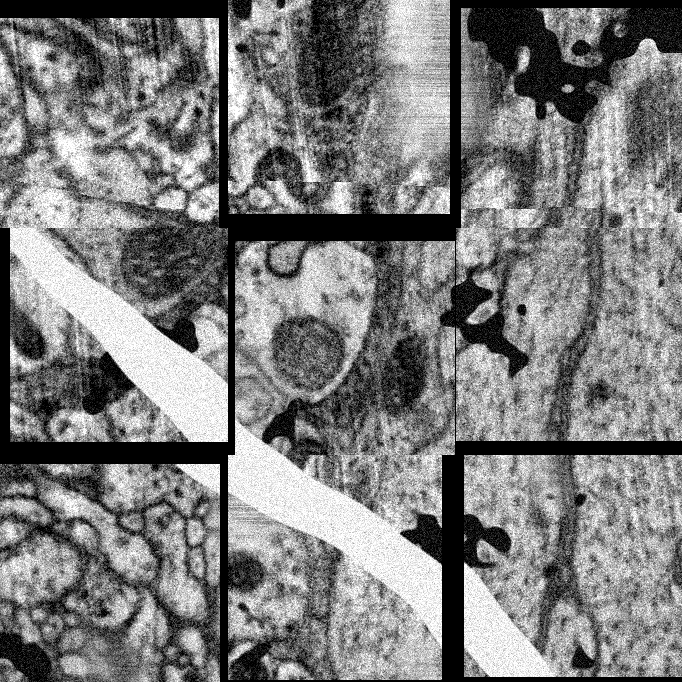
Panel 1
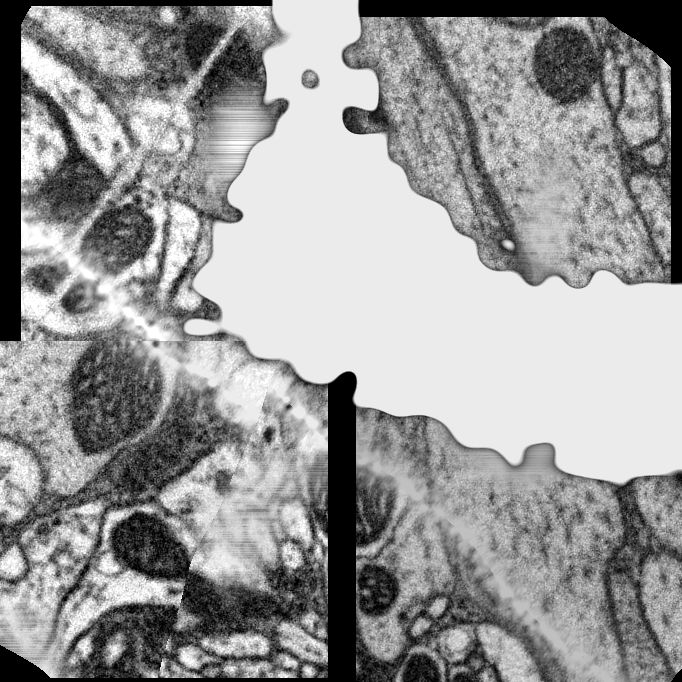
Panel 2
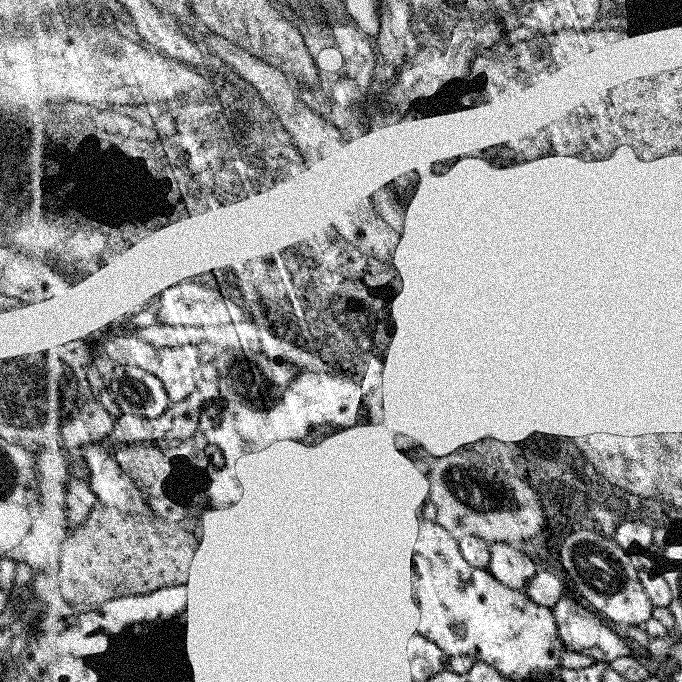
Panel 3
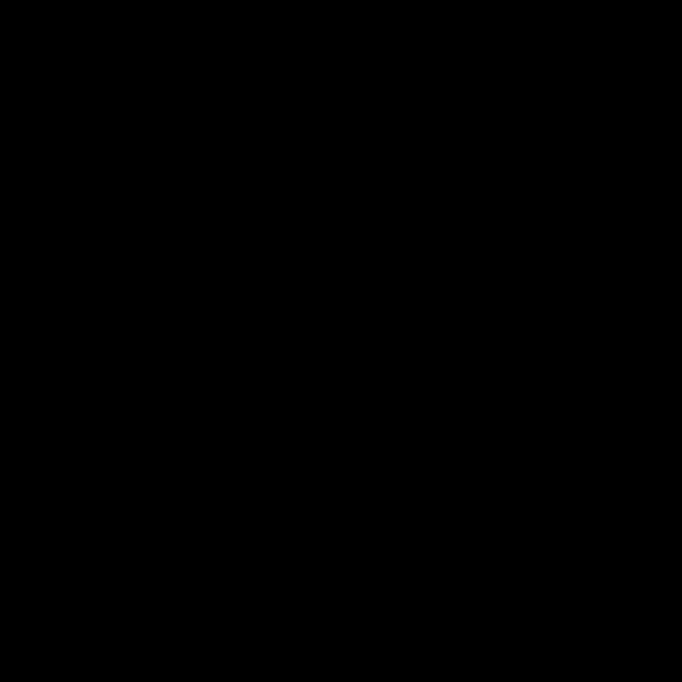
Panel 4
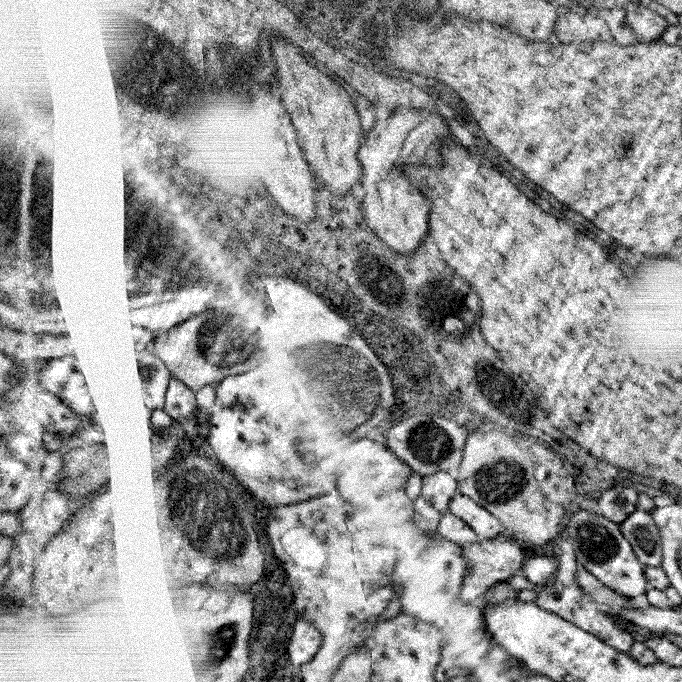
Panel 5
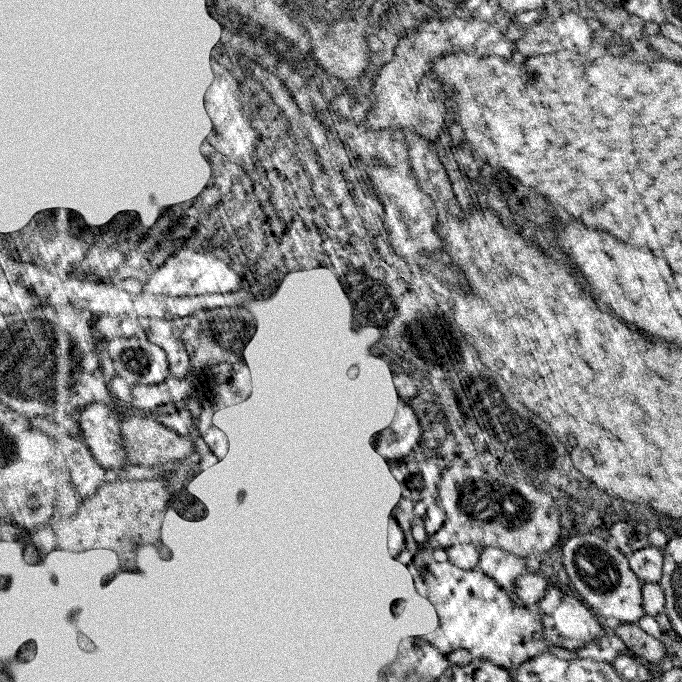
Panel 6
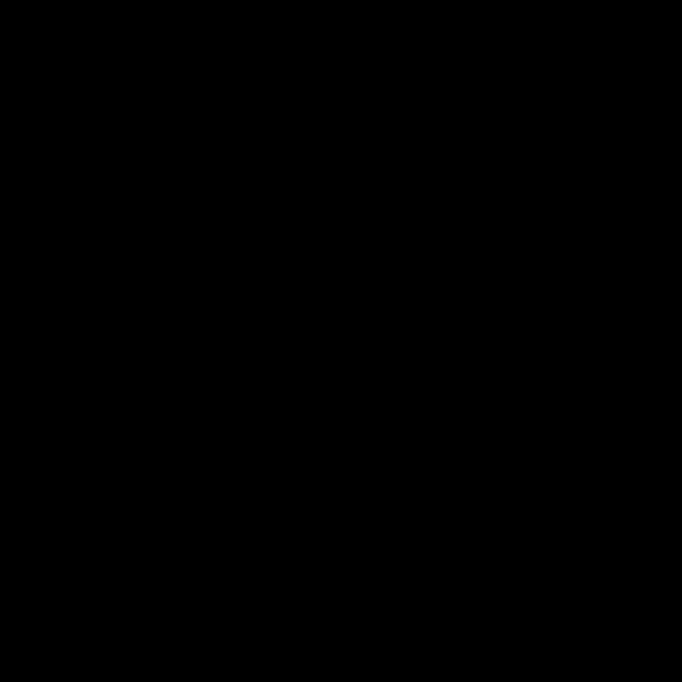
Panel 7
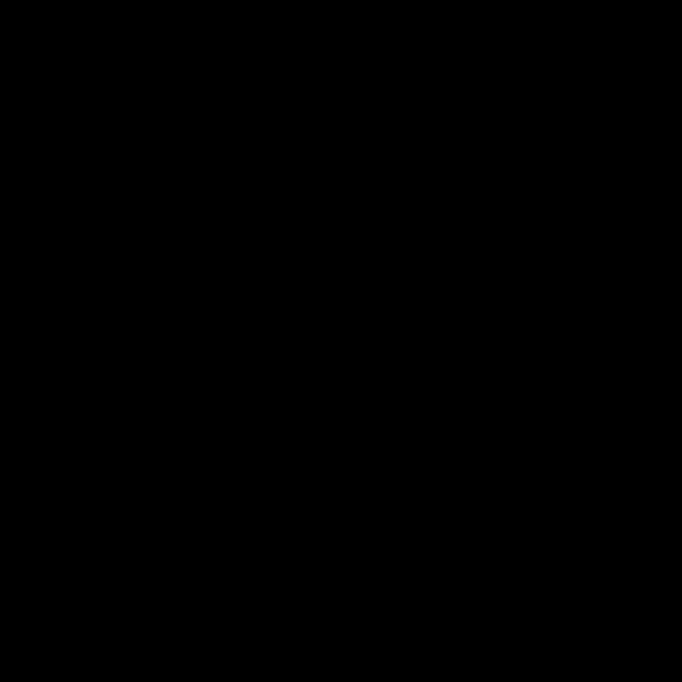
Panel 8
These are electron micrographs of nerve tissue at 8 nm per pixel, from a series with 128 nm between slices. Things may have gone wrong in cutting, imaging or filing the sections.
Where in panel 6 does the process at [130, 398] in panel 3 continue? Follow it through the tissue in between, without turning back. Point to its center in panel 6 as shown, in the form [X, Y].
[142, 361]

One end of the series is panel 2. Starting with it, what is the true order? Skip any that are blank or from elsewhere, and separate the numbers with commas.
2, 1, 5, 6, 3

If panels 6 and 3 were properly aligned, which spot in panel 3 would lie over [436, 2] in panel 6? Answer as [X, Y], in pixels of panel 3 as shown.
[435, 11]

